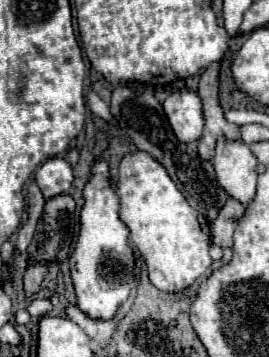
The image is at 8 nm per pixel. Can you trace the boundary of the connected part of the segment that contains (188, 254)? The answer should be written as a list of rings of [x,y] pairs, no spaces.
[[[131,151],[131,153],[127,153],[119,163],[117,195],[119,195],[119,201],[121,201],[121,211],[119,211],[121,221],[131,231],[131,243],[145,257],[149,279],[157,289],[169,291],[169,293],[179,293],[185,287],[189,287],[193,281],[197,281],[201,275],[207,273],[207,269],[211,267],[209,221],[187,203],[183,193],[171,181],[167,169],[155,157],[151,157],[147,151]]]

